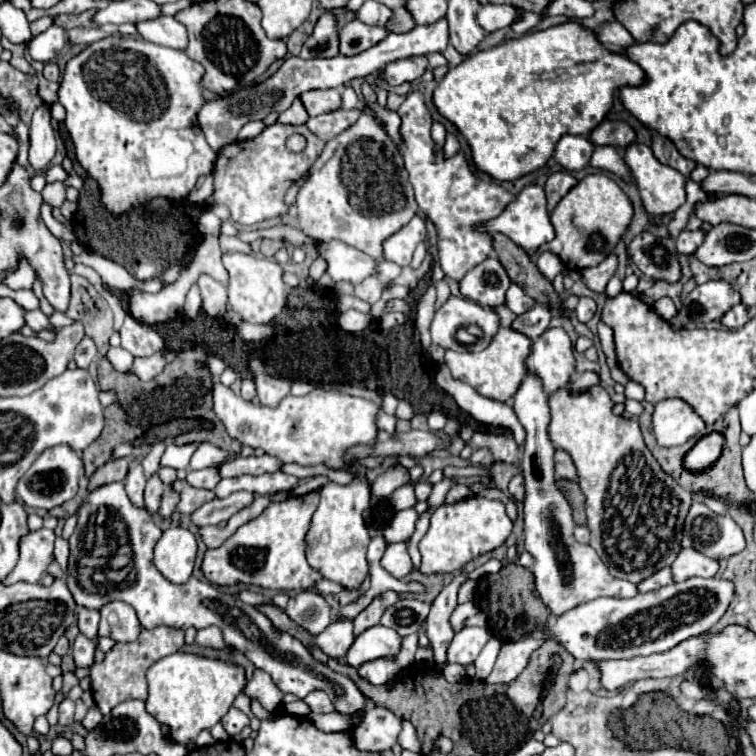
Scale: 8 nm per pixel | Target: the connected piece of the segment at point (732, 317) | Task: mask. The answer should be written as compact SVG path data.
M743 303L735 305L733 309L729 309L729 313L725 313L725 317L719 319L719 323L725 325L727 329L741 329L747 321L749 321L749 311Z

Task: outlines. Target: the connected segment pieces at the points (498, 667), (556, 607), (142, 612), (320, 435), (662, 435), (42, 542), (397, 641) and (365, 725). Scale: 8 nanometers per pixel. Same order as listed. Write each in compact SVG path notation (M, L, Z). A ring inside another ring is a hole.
M533 635L529 641L517 641L517 643L503 645L501 647L501 653L499 653L499 659L497 659L491 675L487 679L479 679L479 677L473 677L473 679L475 681L481 681L481 683L491 683L491 685L513 681L527 667L529 655L543 641L545 641L543 635Z
M529 371L521 381L517 393L513 395L513 411L517 413L521 425L527 431L523 445L521 471L525 477L525 551L533 555L533 575L537 583L537 593L543 603L551 609L553 617L563 615L575 605L593 601L597 597L635 597L639 593L635 583L613 577L605 563L597 557L595 549L581 545L573 537L575 521L571 517L571 505L557 489L553 479L553 453L555 447L549 441L549 405L547 393L543 391L541 379L537 373Z
M109 483L91 491L89 499L79 507L77 525L69 539L71 555L67 583L77 605L101 609L109 601L125 601L137 611L139 623L145 629L159 625L177 629L187 629L193 625L203 629L215 625L223 631L225 643L239 649L247 659L253 661L257 669L267 671L283 693L287 693L287 689L291 689L291 693L311 693L315 689L325 693L351 693L353 713L365 707L367 699L349 677L331 671L327 665L321 665L311 657L309 649L297 641L297 637L275 629L269 617L253 607L269 603L285 609L289 601L287 594L281 592L267 599L246 589L239 593L239 601L235 595L221 593L209 581L191 579L183 585L175 585L167 581L153 565L153 547L157 537L157 525L153 523L153 517L147 511L131 505L125 493L125 483ZM123 555L129 555L129 559L123 561Z
M219 381L213 387L215 413L223 421L227 433L241 445L263 449L267 455L279 457L285 463L317 465L327 463L333 469L343 469L343 453L357 443L375 443L377 405L347 393L315 389L309 395L287 395L277 407L263 407L243 401Z
M665 399L653 411L653 435L661 447L677 447L705 429L703 419L681 399Z
M39 529L25 535L19 545L21 551L19 563L3 583L41 581L41 577L47 573L47 565L53 559L53 543L55 543L55 533L51 529Z
M375 625L367 631L363 631L355 643L351 645L345 661L351 667L359 667L367 661L373 661L377 657L397 657L401 649L401 635L395 629Z
M371 707L363 721L353 729L353 743L359 751L385 751L397 743L401 719L385 707Z

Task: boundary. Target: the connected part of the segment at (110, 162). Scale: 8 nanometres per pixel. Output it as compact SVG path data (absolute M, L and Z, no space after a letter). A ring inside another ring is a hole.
M105 37L67 63L59 87L59 103L67 111L67 131L73 139L77 161L99 183L101 201L113 215L139 207L153 197L187 197L199 175L213 171L217 153L207 145L201 129L195 127L195 115L205 103L201 77L203 65L189 59L185 51L145 39L117 41L117 37Z

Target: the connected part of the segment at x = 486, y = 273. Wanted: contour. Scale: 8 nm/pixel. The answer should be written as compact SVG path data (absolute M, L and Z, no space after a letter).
M489 257L477 267L473 267L463 279L461 279L461 293L483 305L483 307L501 307L505 305L505 293L511 285L511 279L507 277L503 265L499 259Z

